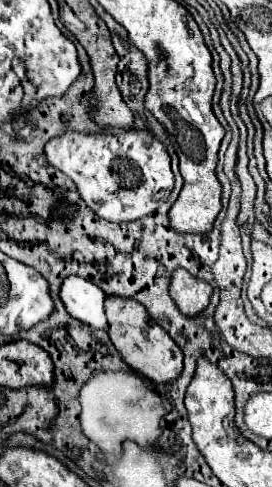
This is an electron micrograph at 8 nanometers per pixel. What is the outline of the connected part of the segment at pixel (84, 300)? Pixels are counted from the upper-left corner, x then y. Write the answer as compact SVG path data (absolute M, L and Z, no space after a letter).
M67 276L61 282L59 298L63 300L67 312L73 318L93 328L107 330L107 318L105 318L105 306L103 306L105 292L99 286L95 286L93 282L81 276Z

